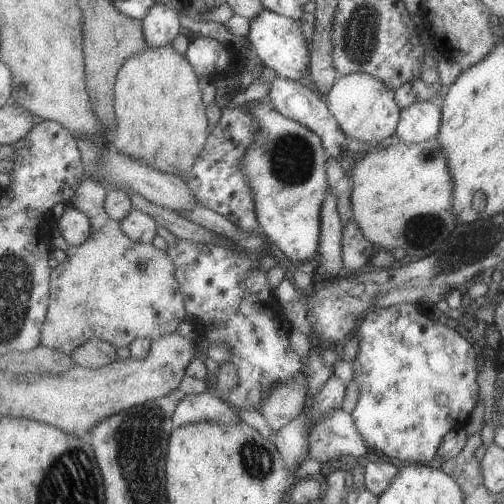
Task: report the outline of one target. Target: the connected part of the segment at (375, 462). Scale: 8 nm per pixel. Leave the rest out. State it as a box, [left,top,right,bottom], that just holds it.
[361,453,401,497]

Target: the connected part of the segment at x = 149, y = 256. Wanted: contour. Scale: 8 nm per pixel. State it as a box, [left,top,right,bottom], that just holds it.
[41,172,186,354]

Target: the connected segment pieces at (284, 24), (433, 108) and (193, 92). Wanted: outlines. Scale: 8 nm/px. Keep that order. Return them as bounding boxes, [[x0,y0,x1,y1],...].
[[247,9,311,82],[396,102,441,143],[113,45,210,177]]

